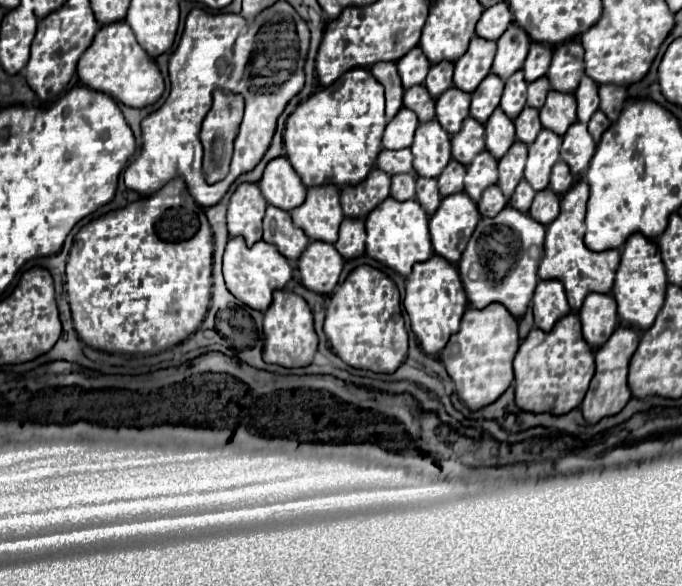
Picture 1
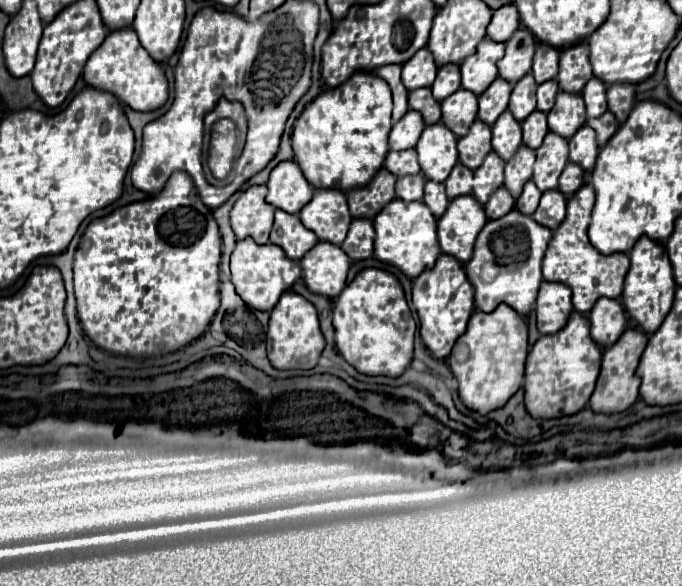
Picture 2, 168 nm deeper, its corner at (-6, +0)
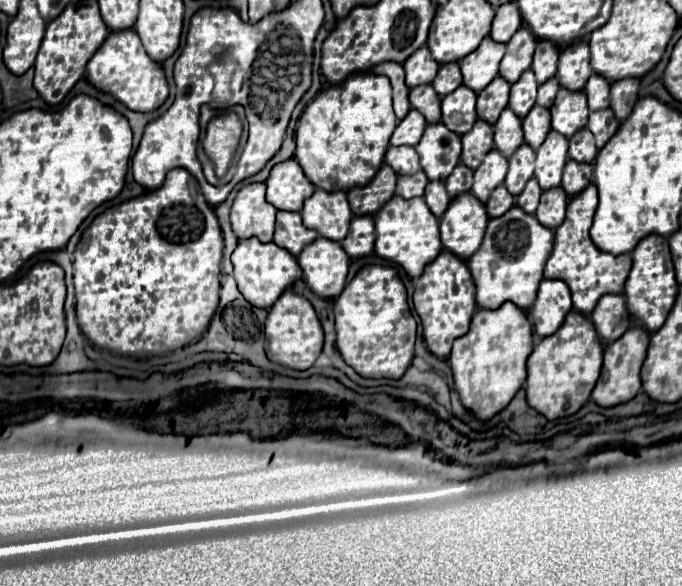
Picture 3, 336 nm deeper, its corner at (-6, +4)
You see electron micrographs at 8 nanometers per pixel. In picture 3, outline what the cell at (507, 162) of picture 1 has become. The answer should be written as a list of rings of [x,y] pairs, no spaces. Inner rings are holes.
[[[520,145],[516,149],[516,153],[508,159],[510,163],[510,169],[506,173],[506,179],[504,179],[504,185],[506,189],[516,197],[522,193],[526,181],[532,177],[534,173],[534,159],[536,159],[536,153],[530,145]]]

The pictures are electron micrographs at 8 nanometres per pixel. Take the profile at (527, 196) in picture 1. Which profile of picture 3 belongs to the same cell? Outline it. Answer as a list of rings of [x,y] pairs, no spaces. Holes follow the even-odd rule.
[[[532,177],[532,179],[526,183],[524,191],[516,197],[516,205],[518,205],[518,207],[522,207],[526,213],[534,213],[534,211],[536,211],[536,207],[538,207],[540,195],[542,195],[542,189],[540,189],[538,181]]]

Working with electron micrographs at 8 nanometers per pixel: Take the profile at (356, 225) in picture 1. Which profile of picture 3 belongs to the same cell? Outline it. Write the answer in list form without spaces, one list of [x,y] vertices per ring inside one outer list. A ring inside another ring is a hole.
[[[370,215],[354,217],[350,223],[350,233],[340,243],[350,257],[366,257],[374,249],[374,219]]]

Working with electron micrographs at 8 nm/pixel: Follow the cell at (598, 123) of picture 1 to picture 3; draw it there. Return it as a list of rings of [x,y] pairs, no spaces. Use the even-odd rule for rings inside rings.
[[[602,109],[602,111],[590,113],[588,129],[594,133],[598,149],[602,149],[606,145],[606,141],[616,133],[618,125],[620,125],[620,121],[614,117],[612,109]]]

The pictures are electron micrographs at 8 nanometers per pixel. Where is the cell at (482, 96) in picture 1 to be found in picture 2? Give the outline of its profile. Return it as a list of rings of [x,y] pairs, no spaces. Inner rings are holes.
[[[502,77],[494,79],[494,83],[478,97],[478,119],[484,121],[486,125],[492,125],[500,113],[506,111],[508,101],[510,101],[510,91],[512,85],[508,81],[504,81]]]

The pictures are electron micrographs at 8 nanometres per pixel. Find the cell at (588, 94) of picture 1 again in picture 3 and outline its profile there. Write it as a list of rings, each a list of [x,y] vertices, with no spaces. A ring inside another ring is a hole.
[[[594,73],[584,87],[584,93],[588,95],[588,109],[590,111],[606,109],[608,107],[608,91],[610,91],[610,83],[604,77]]]

